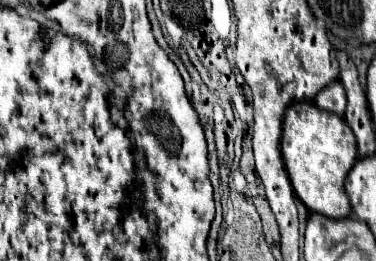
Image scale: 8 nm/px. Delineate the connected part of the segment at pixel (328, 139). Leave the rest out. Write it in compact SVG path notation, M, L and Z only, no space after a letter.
M314 102L290 104L282 124L282 158L294 192L310 212L328 218L350 216L350 200L344 192L344 180L358 160L358 152L356 138L344 118L320 110Z

